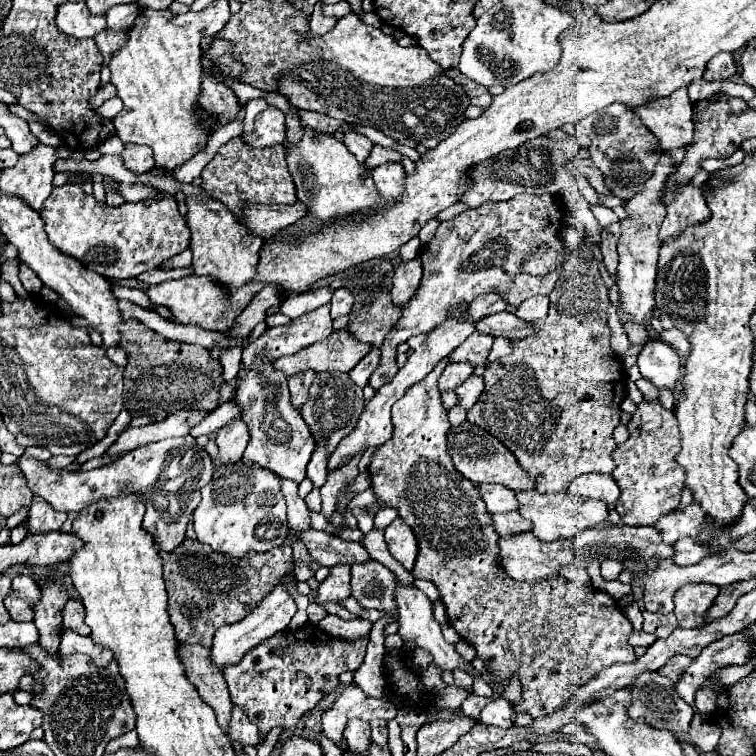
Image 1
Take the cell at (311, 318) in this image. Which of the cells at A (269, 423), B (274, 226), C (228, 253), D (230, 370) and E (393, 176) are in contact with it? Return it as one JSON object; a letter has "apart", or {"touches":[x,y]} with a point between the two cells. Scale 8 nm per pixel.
{"A":{"touches":[255,359]},"B":"apart","C":"apart","D":{"touches":[241,358]},"E":"apart"}

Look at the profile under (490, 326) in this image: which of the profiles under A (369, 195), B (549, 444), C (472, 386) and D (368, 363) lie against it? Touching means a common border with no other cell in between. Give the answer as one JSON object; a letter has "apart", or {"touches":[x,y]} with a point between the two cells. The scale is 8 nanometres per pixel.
{"A":"apart","B":{"touches":[528,334]},"C":"apart","D":"apart"}

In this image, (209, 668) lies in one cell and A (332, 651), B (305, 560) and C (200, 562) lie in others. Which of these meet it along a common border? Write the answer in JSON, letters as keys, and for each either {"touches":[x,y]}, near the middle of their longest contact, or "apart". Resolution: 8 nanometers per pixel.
{"A":{"touches":[227,687]},"B":"apart","C":{"touches":[194,643]}}

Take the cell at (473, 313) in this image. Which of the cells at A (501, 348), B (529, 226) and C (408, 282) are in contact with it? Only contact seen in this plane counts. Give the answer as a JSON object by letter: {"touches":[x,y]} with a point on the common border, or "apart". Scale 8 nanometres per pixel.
{"A":"apart","B":{"touches":[490,292]},"C":"apart"}

